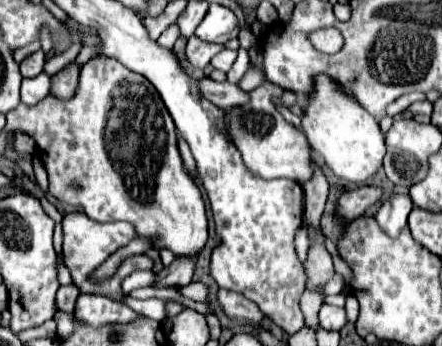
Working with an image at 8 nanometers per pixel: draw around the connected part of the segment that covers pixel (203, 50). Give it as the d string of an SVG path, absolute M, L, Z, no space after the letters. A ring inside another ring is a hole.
M191 36L189 42L187 42L187 48L185 48L185 54L187 54L187 60L195 66L195 68L201 68L205 70L211 62L211 58L215 54L219 54L225 46L221 44L209 44L209 42L203 42L203 40L197 40L197 36Z

